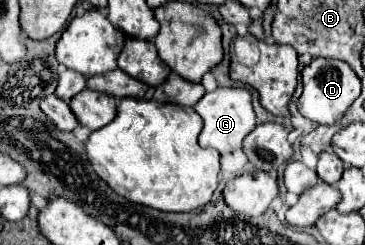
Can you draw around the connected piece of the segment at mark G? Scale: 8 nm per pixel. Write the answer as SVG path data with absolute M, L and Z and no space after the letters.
M217 88L209 94L205 94L197 106L195 112L203 118L203 130L199 134L199 144L203 148L215 148L221 154L233 152L241 148L243 138L255 128L255 112L251 106L251 92L245 88Z

